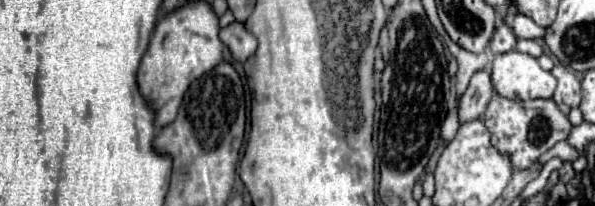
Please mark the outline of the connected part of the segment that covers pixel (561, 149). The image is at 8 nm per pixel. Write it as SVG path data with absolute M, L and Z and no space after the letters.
M563 140L543 154L537 161L545 164L549 159L558 157L564 162L573 162L578 156L579 152L572 148L566 140Z

